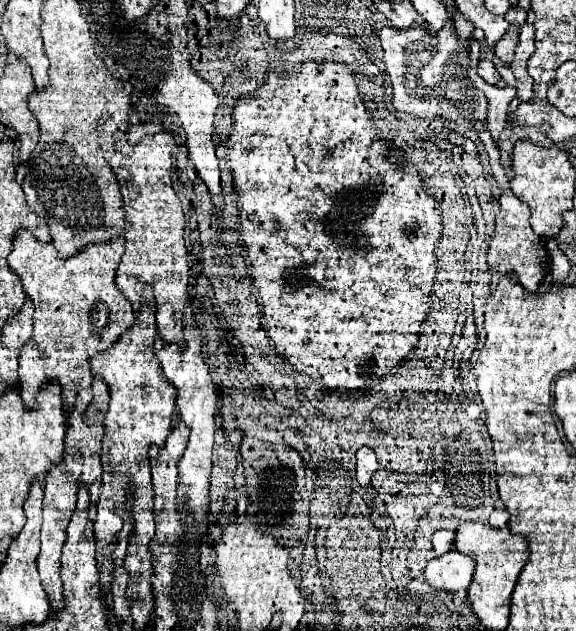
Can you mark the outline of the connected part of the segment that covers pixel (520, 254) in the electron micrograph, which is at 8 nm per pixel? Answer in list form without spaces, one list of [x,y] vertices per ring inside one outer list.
[[[505,190],[499,196],[499,214],[495,220],[495,234],[489,244],[487,263],[489,268],[495,272],[513,272],[524,288],[530,292],[536,292],[541,284],[541,280],[547,274],[547,248],[543,240],[531,230],[529,224],[529,206],[521,202],[511,190]]]

